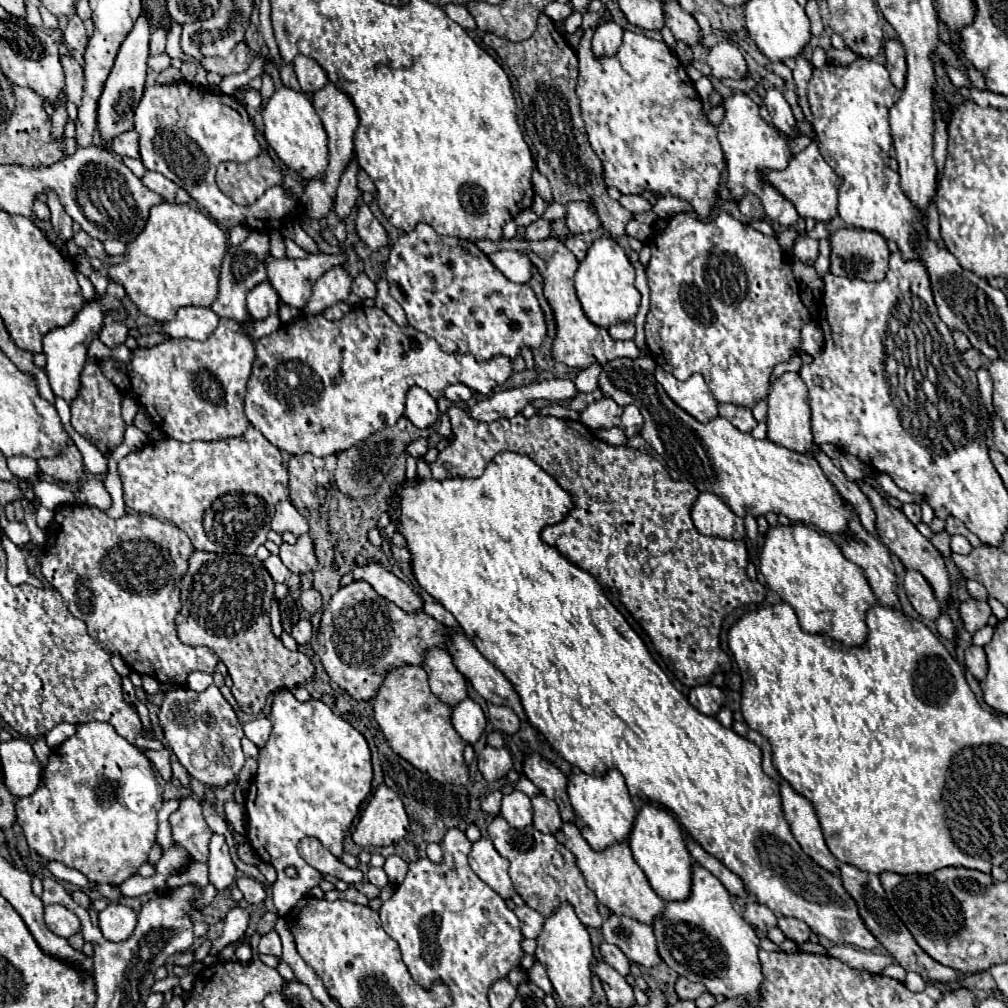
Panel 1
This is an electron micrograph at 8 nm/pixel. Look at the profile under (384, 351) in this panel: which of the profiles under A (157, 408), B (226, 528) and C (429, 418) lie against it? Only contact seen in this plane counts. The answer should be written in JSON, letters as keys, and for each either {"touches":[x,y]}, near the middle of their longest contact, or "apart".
{"A":{"touches":[247,384]},"B":{"touches":[267,439]},"C":{"touches":[419,387]}}

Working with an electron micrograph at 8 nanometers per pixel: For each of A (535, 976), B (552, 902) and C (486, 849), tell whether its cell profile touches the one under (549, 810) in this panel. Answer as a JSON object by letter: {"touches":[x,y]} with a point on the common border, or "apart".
{"A":"apart","B":{"touches":[542,831]},"C":"apart"}

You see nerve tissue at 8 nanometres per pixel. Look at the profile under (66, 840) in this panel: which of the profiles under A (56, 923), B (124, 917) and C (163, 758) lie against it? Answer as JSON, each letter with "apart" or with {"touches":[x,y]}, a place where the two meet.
{"A":"apart","B":"apart","C":{"touches":[149,761]}}

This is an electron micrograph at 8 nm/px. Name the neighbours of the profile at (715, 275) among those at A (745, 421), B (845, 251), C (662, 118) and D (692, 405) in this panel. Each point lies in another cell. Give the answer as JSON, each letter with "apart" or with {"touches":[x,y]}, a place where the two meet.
{"A":{"touches":[736,404]},"B":"apart","C":{"touches":[699,216]},"D":{"touches":[689,377]}}

